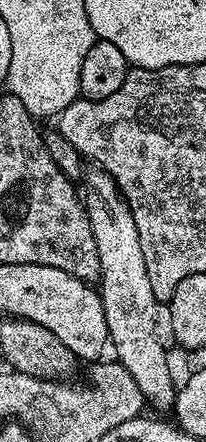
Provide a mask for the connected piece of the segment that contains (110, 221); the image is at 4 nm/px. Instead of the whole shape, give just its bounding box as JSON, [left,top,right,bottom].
[84,168,176,411]

